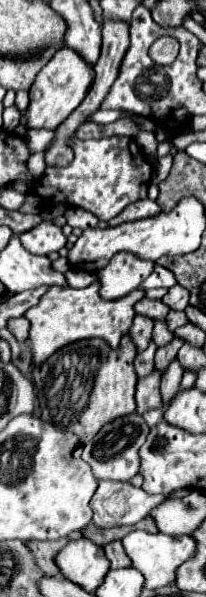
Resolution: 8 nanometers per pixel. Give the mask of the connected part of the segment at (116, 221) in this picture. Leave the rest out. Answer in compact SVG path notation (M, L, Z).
M144 199L142 203L132 203L130 207L126 207L126 211L122 211L122 213L118 213L114 219L110 219L108 225L114 227L114 225L120 225L120 223L124 223L124 221L148 219L148 217L154 217L154 215L158 215L158 213L162 213L160 205L158 205L156 201Z

